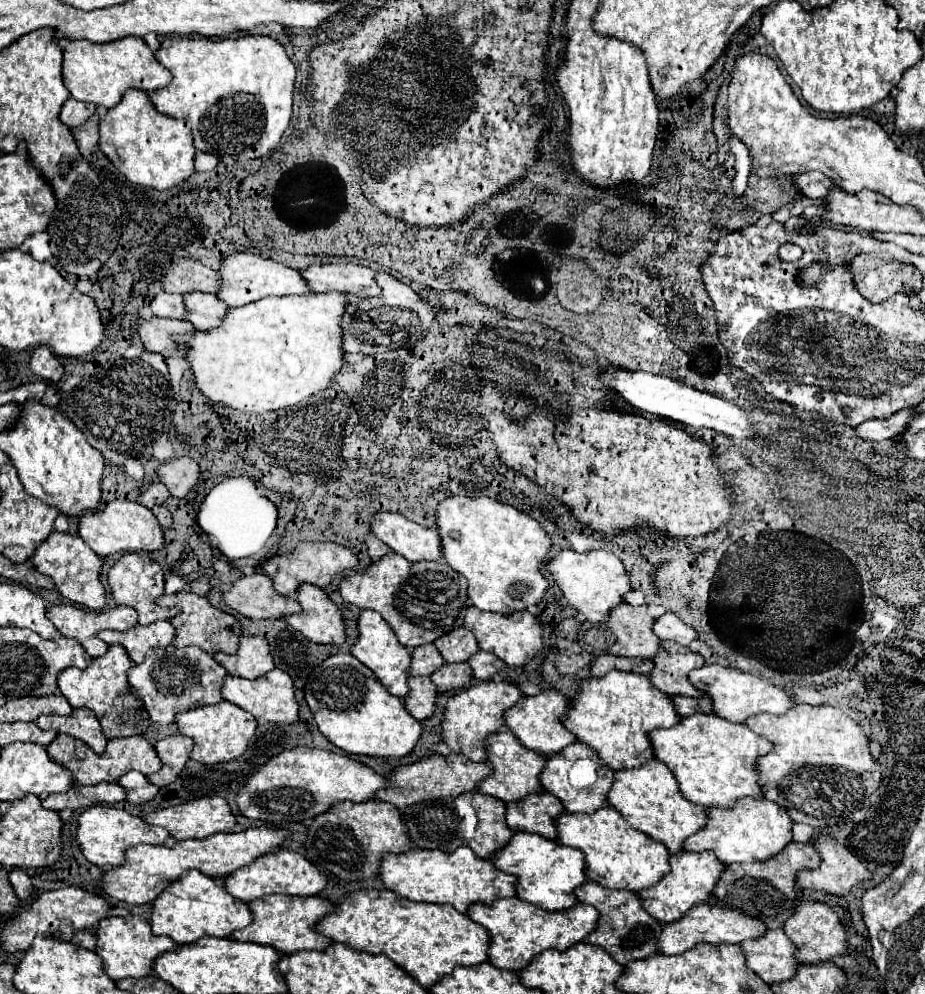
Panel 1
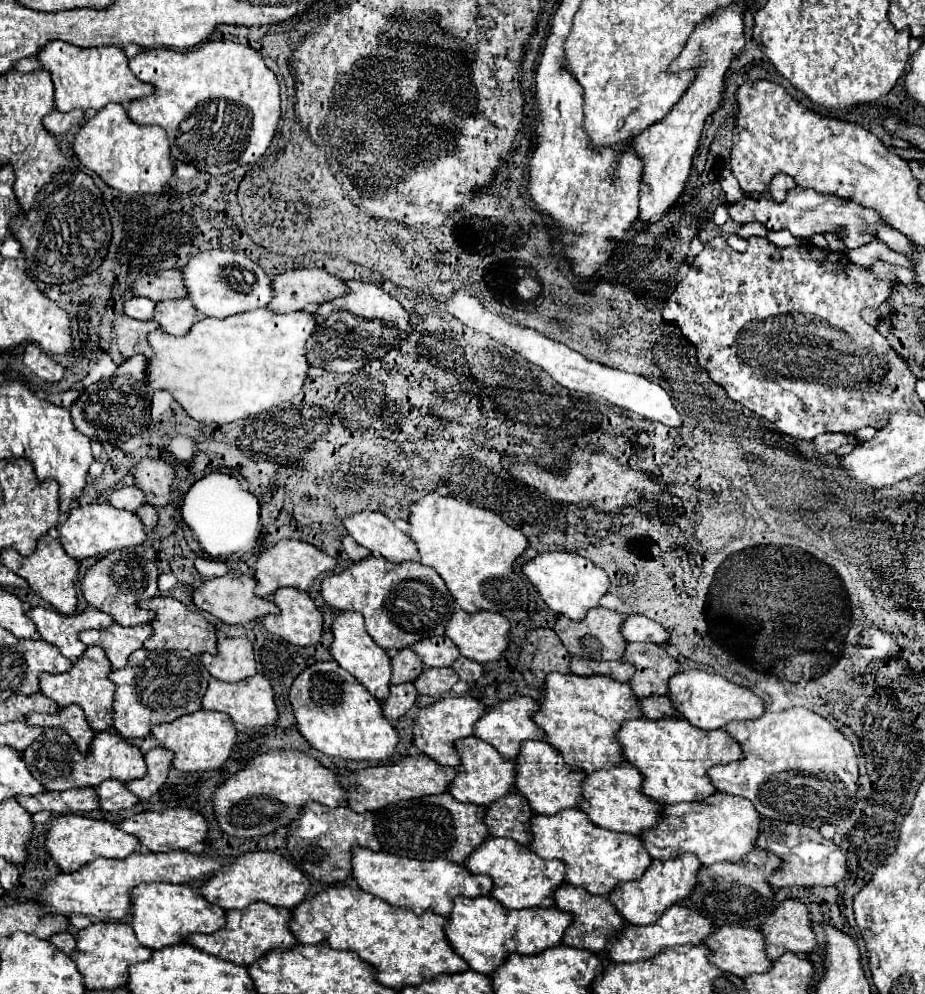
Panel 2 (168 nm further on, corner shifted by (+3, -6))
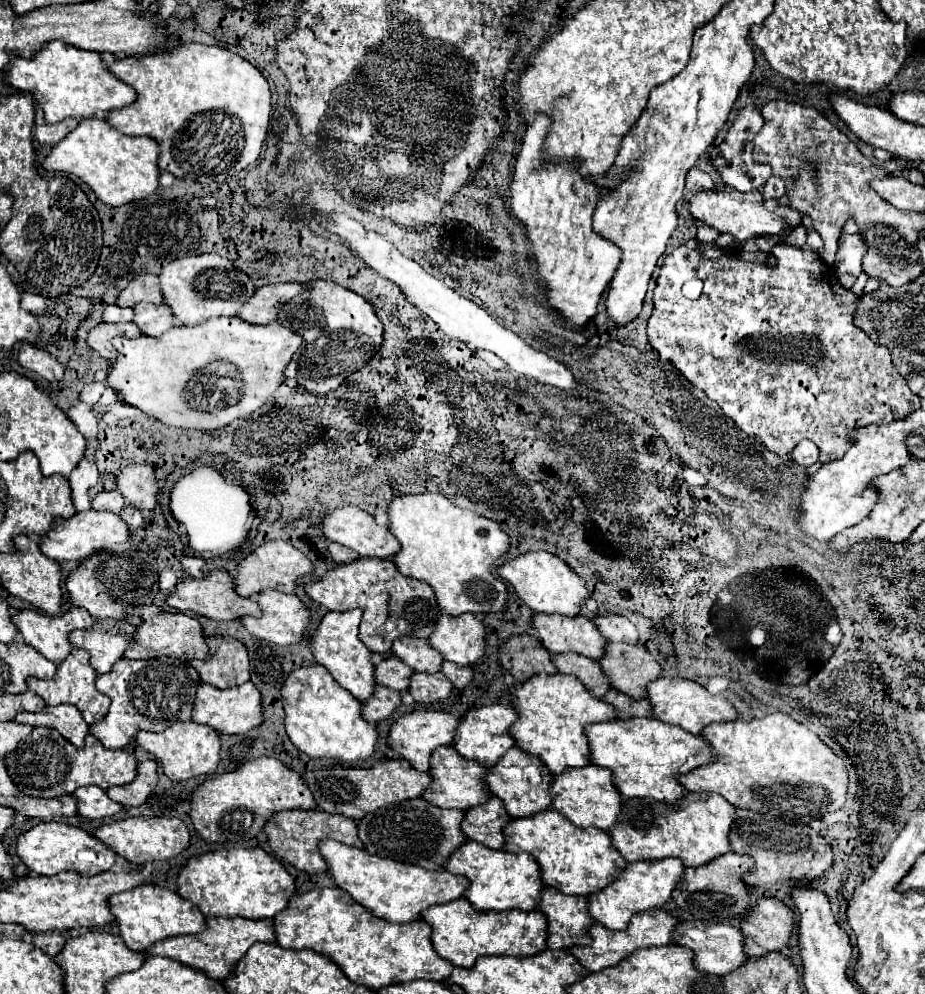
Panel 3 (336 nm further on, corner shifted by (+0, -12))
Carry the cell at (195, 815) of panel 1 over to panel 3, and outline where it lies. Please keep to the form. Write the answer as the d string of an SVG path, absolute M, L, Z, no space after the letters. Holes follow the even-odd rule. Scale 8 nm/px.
M126 817L102 825L92 831L96 839L100 839L108 849L116 855L124 857L134 865L146 865L152 861L168 861L180 855L190 845L190 833L180 819L166 819L166 817Z

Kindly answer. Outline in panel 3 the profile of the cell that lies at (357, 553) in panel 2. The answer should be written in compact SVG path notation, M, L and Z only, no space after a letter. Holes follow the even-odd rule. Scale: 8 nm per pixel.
M328 543L328 551L330 551L334 563L344 563L344 561L348 563L348 561L354 561L354 559L360 557L358 553L354 553L354 551L350 551L348 547L338 545L338 543Z

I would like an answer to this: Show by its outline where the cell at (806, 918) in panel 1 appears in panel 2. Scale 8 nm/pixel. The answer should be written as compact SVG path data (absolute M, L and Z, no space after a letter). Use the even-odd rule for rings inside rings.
M797 899L783 901L761 927L767 943L767 957L777 961L785 953L813 953L819 943L813 931L805 903Z

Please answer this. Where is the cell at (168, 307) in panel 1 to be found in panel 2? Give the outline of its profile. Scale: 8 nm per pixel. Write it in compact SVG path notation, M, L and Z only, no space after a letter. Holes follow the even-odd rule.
M133 297L129 301L125 301L125 315L129 317L137 317L137 319L153 319L153 311L155 311L155 301L147 299L147 297Z

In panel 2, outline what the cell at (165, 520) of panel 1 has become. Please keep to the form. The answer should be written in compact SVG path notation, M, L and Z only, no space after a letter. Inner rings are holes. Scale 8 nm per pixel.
M145 505L143 509L137 509L137 515L141 517L143 525L147 531L151 531L157 523L159 523L159 515L157 515L157 509L151 507L151 505Z

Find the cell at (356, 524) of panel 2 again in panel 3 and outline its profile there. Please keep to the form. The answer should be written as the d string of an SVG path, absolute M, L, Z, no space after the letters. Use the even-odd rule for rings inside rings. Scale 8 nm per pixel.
M354 505L334 509L322 521L322 533L328 541L340 543L362 557L392 559L398 551L398 541L388 527L376 525L374 517Z

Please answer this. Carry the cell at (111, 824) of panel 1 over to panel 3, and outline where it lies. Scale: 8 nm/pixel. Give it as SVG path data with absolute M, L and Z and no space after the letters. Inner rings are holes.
M38 823L30 831L16 837L16 855L20 861L38 875L54 875L60 871L76 871L80 875L98 875L106 869L112 869L116 857L106 845L96 841L90 833L80 827L64 825L64 823Z

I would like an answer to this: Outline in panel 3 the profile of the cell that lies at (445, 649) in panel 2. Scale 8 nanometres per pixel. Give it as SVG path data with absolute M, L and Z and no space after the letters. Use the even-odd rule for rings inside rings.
M398 637L392 643L392 653L414 671L436 673L442 667L442 655L432 647L426 647L426 639L418 637Z

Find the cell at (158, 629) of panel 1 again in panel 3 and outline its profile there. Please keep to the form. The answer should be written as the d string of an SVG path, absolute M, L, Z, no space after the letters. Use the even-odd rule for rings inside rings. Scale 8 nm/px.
M96 619L90 629L74 631L70 635L70 643L74 647L86 649L90 655L90 665L96 673L110 673L112 665L122 659L122 651L126 643L130 643L130 635L134 633L134 625L120 623L116 619Z

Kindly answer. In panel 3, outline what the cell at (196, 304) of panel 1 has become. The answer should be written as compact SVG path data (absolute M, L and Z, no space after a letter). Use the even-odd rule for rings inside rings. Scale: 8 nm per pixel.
M138 303L134 309L134 323L140 327L144 335L158 337L164 331L168 331L174 323L174 317L170 315L170 309L166 305L152 305L152 303Z

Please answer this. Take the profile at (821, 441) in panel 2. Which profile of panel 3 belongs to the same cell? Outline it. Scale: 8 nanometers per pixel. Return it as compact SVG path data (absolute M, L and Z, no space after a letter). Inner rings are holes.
M802 441L792 453L790 453L790 461L802 467L810 467L812 463L816 463L818 459L818 447L814 447L814 443L810 441Z

